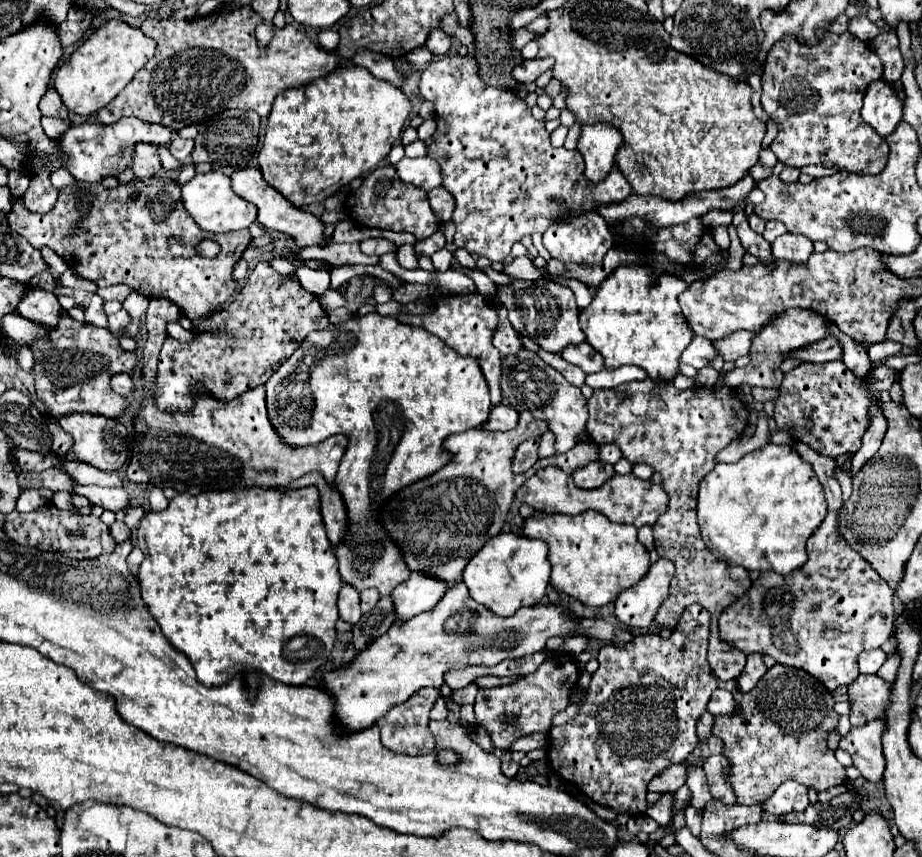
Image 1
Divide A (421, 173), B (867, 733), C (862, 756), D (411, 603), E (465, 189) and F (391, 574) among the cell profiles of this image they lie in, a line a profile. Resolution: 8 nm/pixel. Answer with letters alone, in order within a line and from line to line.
A
B C
D
E
F

